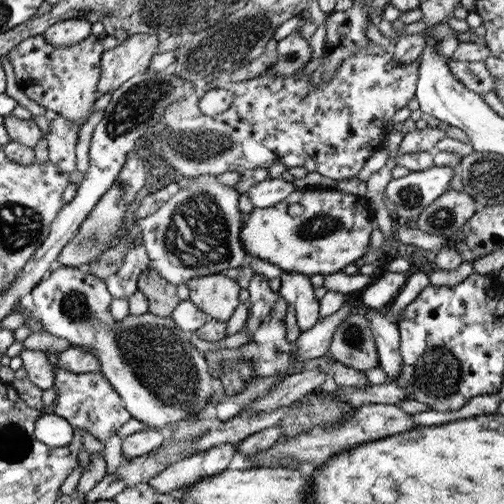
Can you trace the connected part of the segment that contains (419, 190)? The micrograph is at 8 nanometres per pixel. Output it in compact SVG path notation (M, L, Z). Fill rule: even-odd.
M433 166L388 180L384 188L385 198L393 206L398 221L409 223L414 220L425 205L449 189L452 171L457 171L457 168Z

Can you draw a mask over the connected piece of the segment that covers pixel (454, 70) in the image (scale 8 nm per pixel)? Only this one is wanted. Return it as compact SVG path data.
M449 59L447 69L463 87L475 92L477 95L483 96L483 93L491 92L497 96L497 93L495 93L495 77L491 77L487 73L483 61L463 62Z

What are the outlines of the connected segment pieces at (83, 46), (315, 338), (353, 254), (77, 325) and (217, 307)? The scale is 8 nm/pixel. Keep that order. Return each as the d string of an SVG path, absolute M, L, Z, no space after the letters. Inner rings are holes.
M43 34L25 38L6 56L13 67L15 86L29 99L53 110L66 120L85 121L95 104L95 86L100 72L101 41L89 34L84 40L69 47L53 47L43 39Z
M344 304L332 314L326 317L319 317L316 323L310 328L300 331L296 338L297 350L294 355L298 361L317 358L327 354L327 348L333 331L339 323L350 314L351 304Z
M317 188L313 191L294 189L294 191L289 194L288 198L285 198L281 202L277 202L277 204L273 206L267 208L253 207L249 214L249 218L247 218L247 220L242 220L239 238L240 243L242 244L242 247L244 248L247 256L256 256L257 258L259 258L259 260L264 260L265 262L269 262L269 264L275 264L277 268L280 268L283 271L298 272L306 276L310 276L312 274L325 275L341 271L341 268L347 266L347 264L360 263L361 256L363 256L365 252L370 248L369 234L372 230L372 221L372 215L363 196L345 194L344 192L336 190L335 188ZM289 204L299 204L299 206L301 206L301 214L297 214L297 216L290 216L287 213L287 206Z
M55 265L31 290L31 314L41 324L42 330L57 338L64 338L70 346L80 346L90 350L98 360L98 370L113 387L121 399L122 405L131 417L151 429L163 429L167 424L183 422L180 420L212 418L216 403L211 403L210 396L218 390L211 378L210 364L204 355L190 343L190 332L175 326L170 317L159 318L149 313L137 316L127 315L118 322L109 313L112 297L104 286L104 281L89 274L86 269Z
M222 272L187 279L184 283L189 290L189 302L209 319L227 322L239 304L238 292L242 284Z

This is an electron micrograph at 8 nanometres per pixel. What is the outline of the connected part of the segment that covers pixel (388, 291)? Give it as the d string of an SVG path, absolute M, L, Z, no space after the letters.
M382 270L379 277L367 286L363 306L375 309L388 306L403 284L405 284L404 273Z

